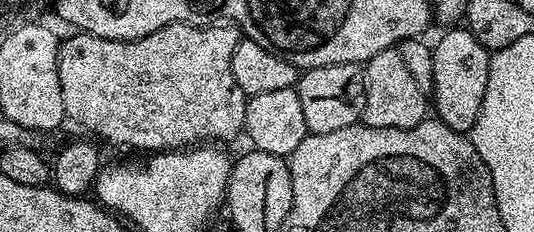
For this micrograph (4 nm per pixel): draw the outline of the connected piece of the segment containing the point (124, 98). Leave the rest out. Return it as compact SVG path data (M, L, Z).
M231 23L211 25L167 25L142 39L115 41L79 31L64 37L58 55L58 79L62 83L64 115L69 122L77 121L84 129L93 129L100 137L120 137L129 117L140 121L136 129L142 136L136 145L147 151L195 147L201 143L224 143L241 136L246 115L246 98L238 87L232 71L234 47L242 34Z

